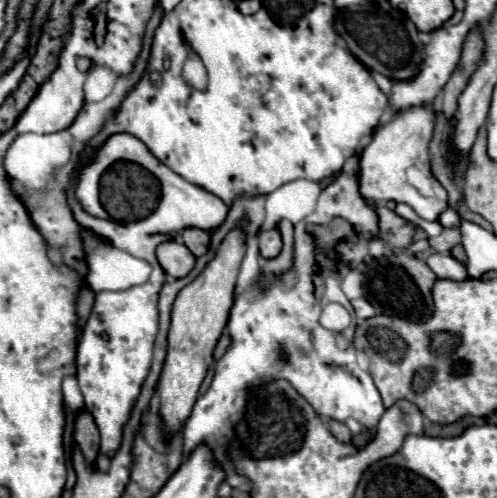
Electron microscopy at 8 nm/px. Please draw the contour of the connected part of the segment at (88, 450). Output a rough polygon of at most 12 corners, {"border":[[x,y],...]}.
{"border":[[89,412],[75,420],[75,440],[89,466],[99,454],[99,430]]}

